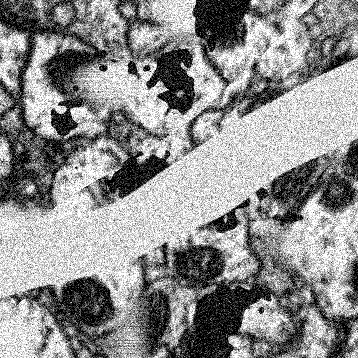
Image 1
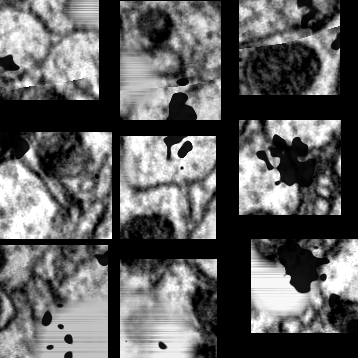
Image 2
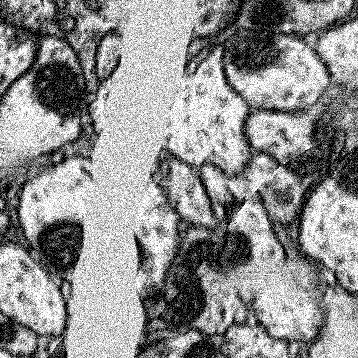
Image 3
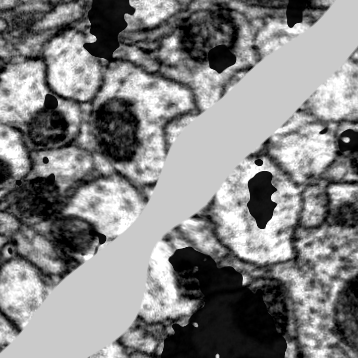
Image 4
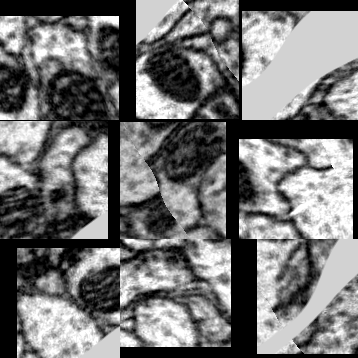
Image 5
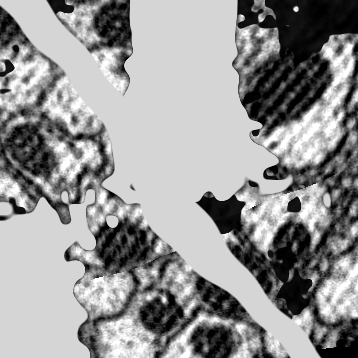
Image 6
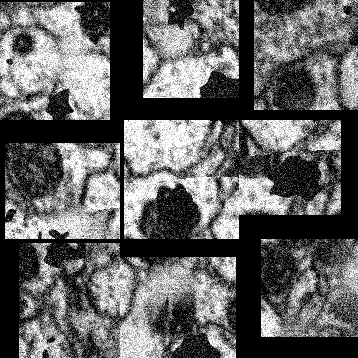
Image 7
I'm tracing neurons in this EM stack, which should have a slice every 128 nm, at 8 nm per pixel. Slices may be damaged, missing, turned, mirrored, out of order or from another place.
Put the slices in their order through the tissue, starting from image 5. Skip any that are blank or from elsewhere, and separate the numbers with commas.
5, 3, 1, 6, 2, 4, 7

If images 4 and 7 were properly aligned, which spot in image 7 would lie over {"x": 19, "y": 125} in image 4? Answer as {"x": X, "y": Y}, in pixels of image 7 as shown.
{"x": 165, "y": 348}

